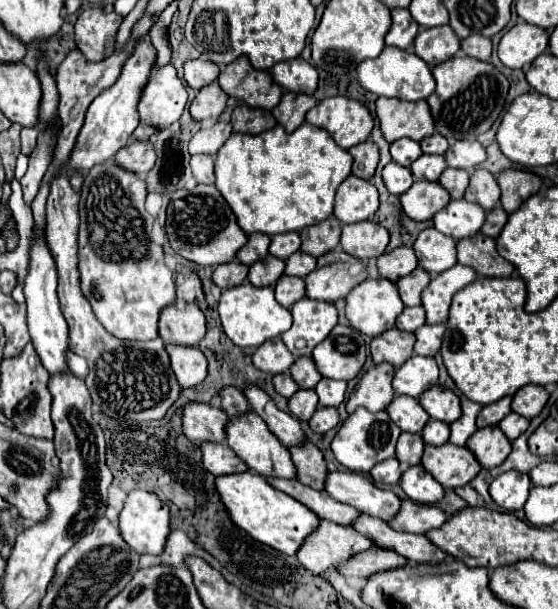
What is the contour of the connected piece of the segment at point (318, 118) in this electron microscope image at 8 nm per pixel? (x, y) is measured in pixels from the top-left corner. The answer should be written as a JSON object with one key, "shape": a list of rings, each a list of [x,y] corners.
{"shape":[[[348,97],[322,99],[312,111],[306,113],[306,121],[326,129],[342,149],[362,143],[374,127],[370,111],[360,101]]]}

